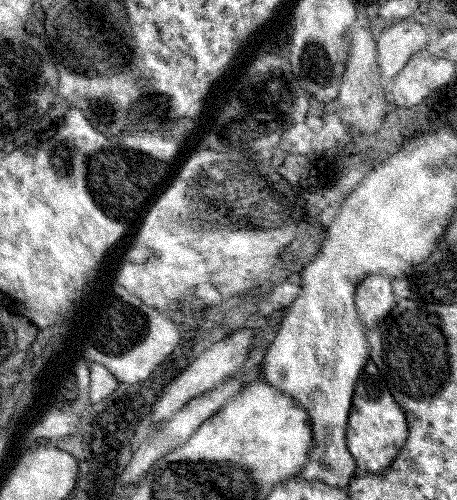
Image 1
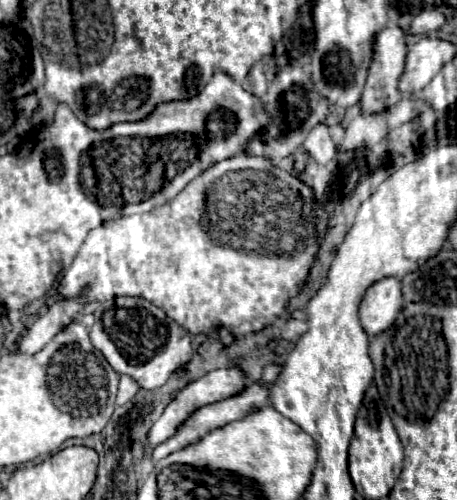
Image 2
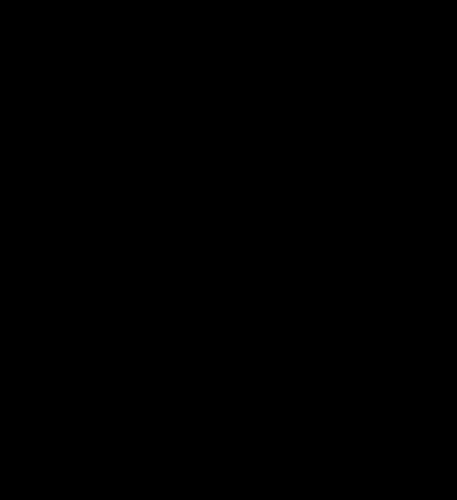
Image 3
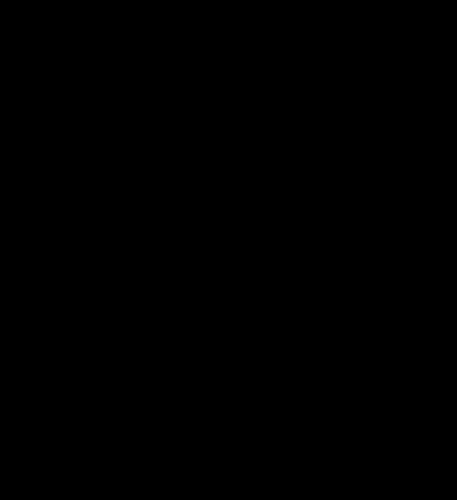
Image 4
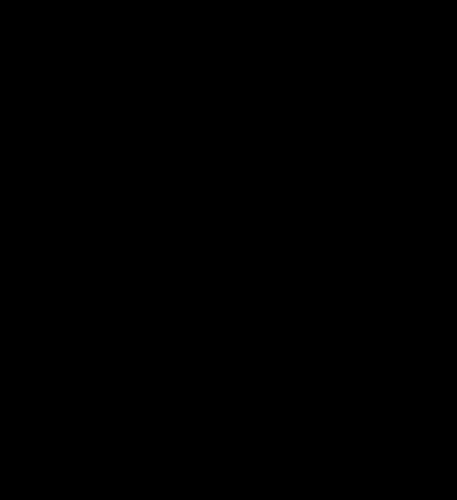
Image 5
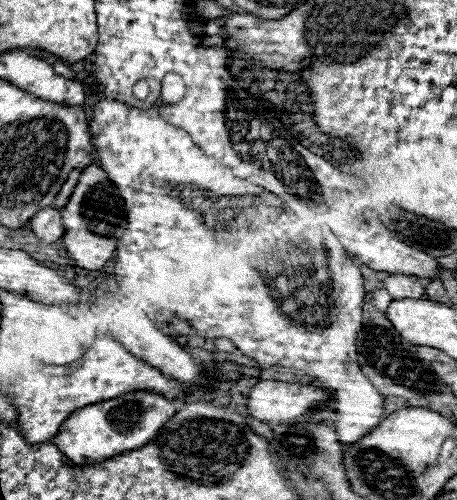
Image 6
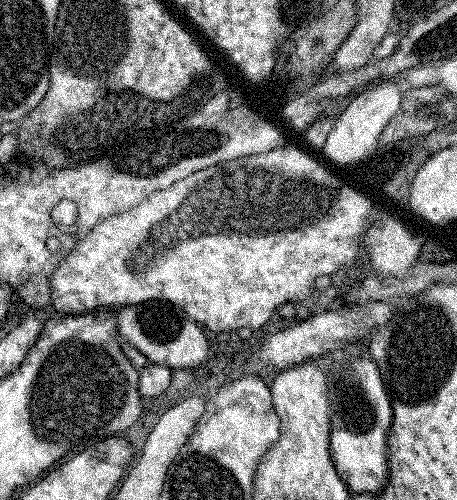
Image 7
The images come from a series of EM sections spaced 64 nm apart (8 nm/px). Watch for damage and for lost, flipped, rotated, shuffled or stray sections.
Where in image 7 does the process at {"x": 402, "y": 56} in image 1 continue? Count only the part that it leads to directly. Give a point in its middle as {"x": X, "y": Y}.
{"x": 356, "y": 136}

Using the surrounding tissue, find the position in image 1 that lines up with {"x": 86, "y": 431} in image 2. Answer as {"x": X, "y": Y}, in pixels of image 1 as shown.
{"x": 60, "y": 432}

